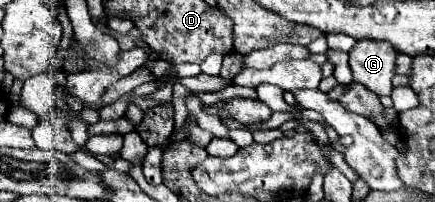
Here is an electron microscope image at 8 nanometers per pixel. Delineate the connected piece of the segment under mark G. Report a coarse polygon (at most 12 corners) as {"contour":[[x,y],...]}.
{"contour":[[357,41],[353,81],[391,95],[397,51],[385,41]]}

